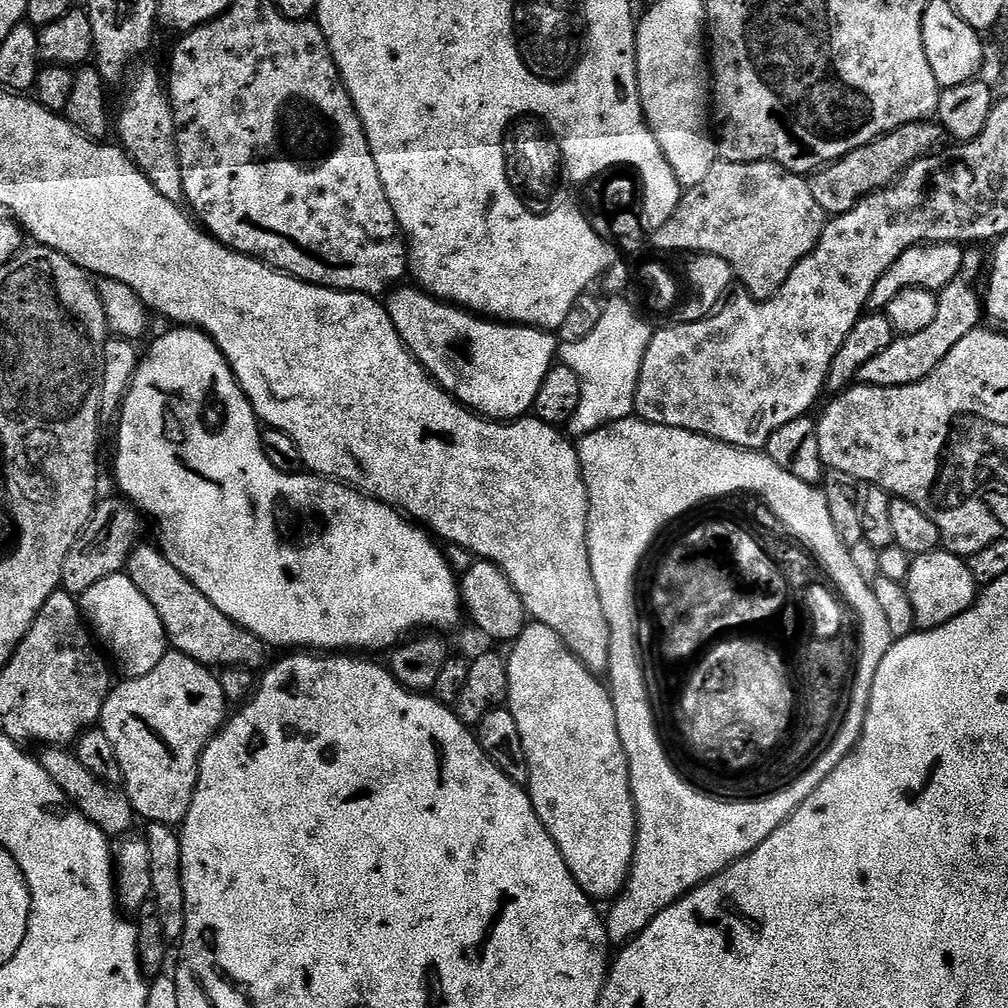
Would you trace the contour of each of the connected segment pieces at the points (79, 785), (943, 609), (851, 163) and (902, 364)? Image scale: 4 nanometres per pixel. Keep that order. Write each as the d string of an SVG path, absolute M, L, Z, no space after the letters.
M48 746L41 752L44 753L39 753L40 764L46 770L46 774L50 774L54 786L58 786L58 790L62 790L62 794L66 794L69 805L75 811L81 812L90 822L94 822L94 826L98 826L98 830L102 830L109 838L126 836L133 831L132 803L123 787L105 784L102 778L90 774L90 770L86 770L86 766L82 766L82 762L78 762L75 751L69 750L67 747Z
M937 550L915 557L908 568L906 591L912 607L912 619L915 627L920 630L937 628L954 617L960 616L972 607L978 599L976 579L968 569L965 557L955 552Z
M919 120L893 132L887 132L874 142L811 173L807 177L810 194L814 194L818 206L822 206L825 214L840 216L855 206L859 200L866 199L871 192L881 192L883 188L891 188L912 163L939 149L945 143L943 140L946 140L944 129L932 120Z
M976 250L965 251L962 270L948 283L945 288L941 288L938 293L938 314L934 314L934 322L926 326L926 330L918 330L918 334L909 336L897 335L870 362L858 370L856 380L861 384L878 386L879 388L889 388L890 386L906 386L926 378L936 369L938 362L966 338L974 329L982 324L982 296L976 293L976 279L981 279L986 268L986 256Z

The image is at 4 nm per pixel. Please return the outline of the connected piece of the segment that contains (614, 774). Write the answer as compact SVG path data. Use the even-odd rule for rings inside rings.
M529 623L522 630L522 634L511 645L512 653L507 653L508 662L508 698L506 707L514 714L514 722L518 722L518 735L522 737L522 750L526 750L526 766L528 767L528 782L526 791L532 800L534 810L546 826L550 838L558 846L562 858L566 858L566 866L570 874L578 882L578 886L593 901L611 901L620 895L624 890L624 883L628 880L628 872L632 869L632 855L636 849L636 803L632 801L632 787L630 786L630 770L628 769L628 759L622 750L622 738L618 738L618 722L614 718L614 702L612 694L602 683L601 677L597 673L591 672L586 665L574 655L570 649L564 645L564 639L550 626Z

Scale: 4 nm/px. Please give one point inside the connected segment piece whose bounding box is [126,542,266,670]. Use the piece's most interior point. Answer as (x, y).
(193, 625)

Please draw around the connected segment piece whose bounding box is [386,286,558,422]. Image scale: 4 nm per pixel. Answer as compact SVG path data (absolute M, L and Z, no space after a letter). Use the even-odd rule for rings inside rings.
M396 286L387 293L386 307L405 348L419 360L424 371L459 403L497 422L511 422L533 411L538 390L558 356L558 340L551 331L481 318L455 304L436 299L419 287Z

